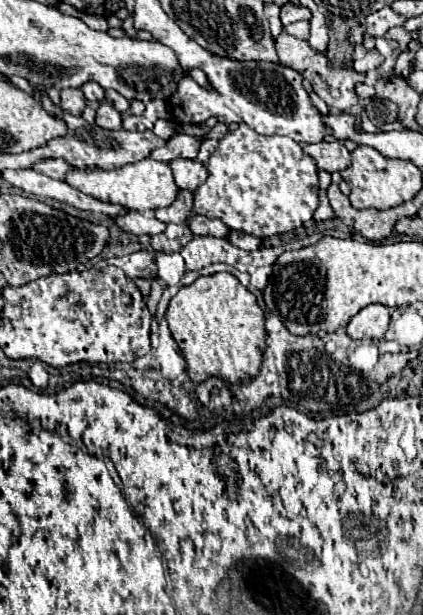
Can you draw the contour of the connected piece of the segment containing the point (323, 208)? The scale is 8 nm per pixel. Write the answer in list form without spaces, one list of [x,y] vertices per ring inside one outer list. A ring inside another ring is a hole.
[[[320,191],[320,205],[318,205],[316,213],[314,213],[314,219],[324,221],[324,219],[332,219],[332,217],[334,217],[334,211],[332,211],[328,199],[326,199],[326,191]]]

